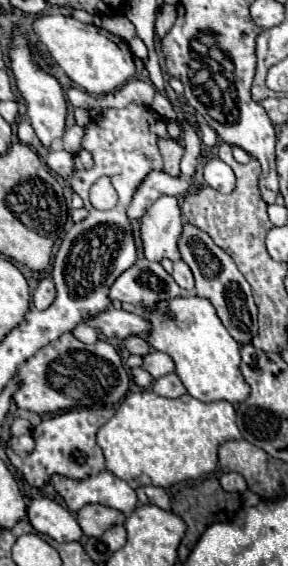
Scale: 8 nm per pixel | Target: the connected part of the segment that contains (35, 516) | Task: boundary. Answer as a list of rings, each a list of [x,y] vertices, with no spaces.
[[[47,497],[33,499],[27,507],[27,515],[29,515],[31,525],[39,533],[45,533],[59,543],[81,541],[83,537],[83,531],[79,523],[75,521],[75,517],[67,509],[63,509],[59,503]]]

